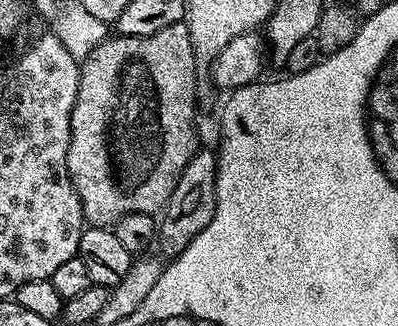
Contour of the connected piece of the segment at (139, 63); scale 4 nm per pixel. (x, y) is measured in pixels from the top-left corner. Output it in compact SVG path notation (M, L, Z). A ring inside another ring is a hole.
M184 21L174 23L170 27L162 27L162 31L154 31L154 35L145 37L109 36L90 56L83 58L80 65L80 82L78 83L78 99L74 103L74 111L70 115L70 147L68 148L68 178L72 180L72 186L76 189L78 199L82 203L85 222L89 226L103 225L115 226L122 215L131 213L159 214L168 204L170 195L174 191L174 183L178 183L178 175L182 175L182 167L190 163L190 159L196 153L196 129L192 126L192 120L196 117L196 72L198 66L194 47L190 43L190 31Z

